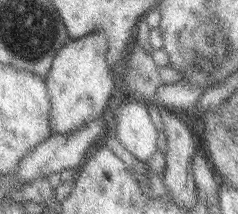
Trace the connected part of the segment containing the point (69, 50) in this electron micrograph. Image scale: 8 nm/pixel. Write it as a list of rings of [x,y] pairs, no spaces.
[[[93,31],[74,41],[67,40],[57,49],[48,73],[43,77],[50,104],[50,136],[66,135],[108,114],[106,103],[114,90],[111,73],[106,66],[106,40],[101,31]]]

